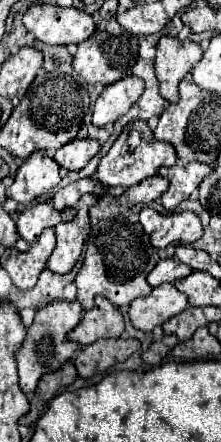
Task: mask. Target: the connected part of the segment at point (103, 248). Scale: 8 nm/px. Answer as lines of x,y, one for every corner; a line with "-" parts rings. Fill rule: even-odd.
135,205
113,219
101,219
93,223
93,229
87,237
87,253
83,259
83,267
75,279
77,285
77,301
83,309
93,307
95,295
103,295
113,305
129,305
135,297
143,297
151,293
151,285
147,283
149,271
157,265
155,247
149,243
147,233
139,223
139,211
143,207

